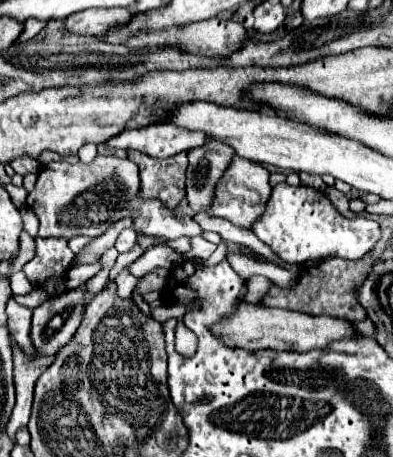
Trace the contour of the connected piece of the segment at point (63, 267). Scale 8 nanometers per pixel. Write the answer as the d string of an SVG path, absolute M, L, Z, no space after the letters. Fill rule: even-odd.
M37 237L35 243L37 255L23 267L23 273L33 287L41 287L47 279L55 275L65 275L71 267L75 253L69 249L65 237Z

